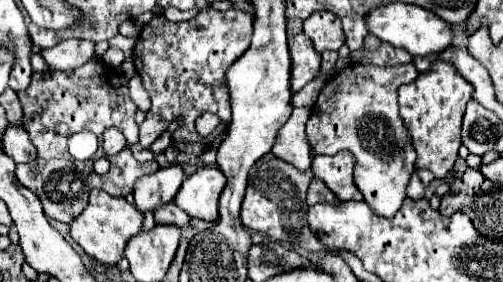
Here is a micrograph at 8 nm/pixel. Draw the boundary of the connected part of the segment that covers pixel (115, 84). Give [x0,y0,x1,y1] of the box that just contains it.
[17,57,159,223]

